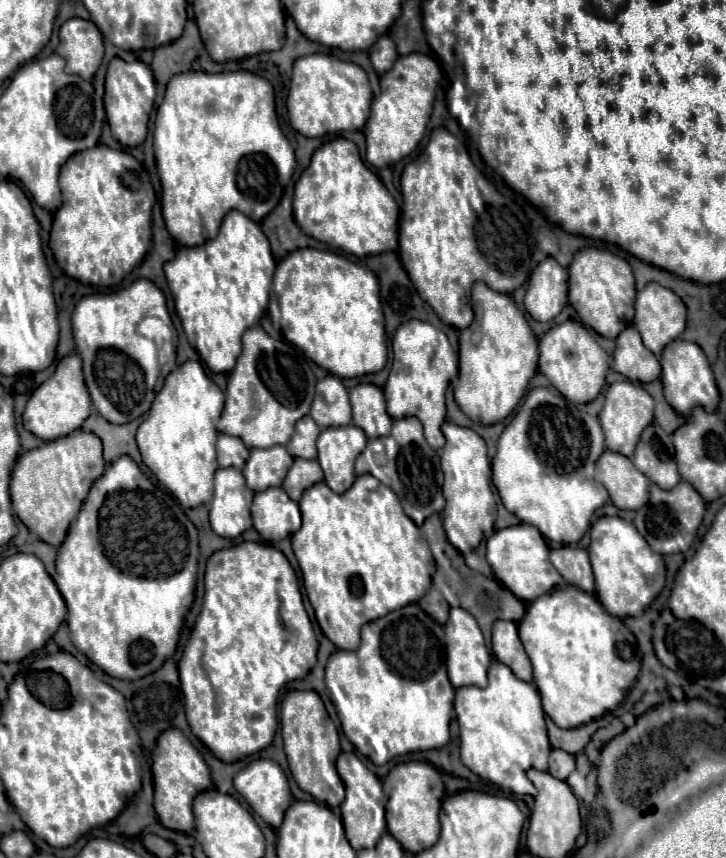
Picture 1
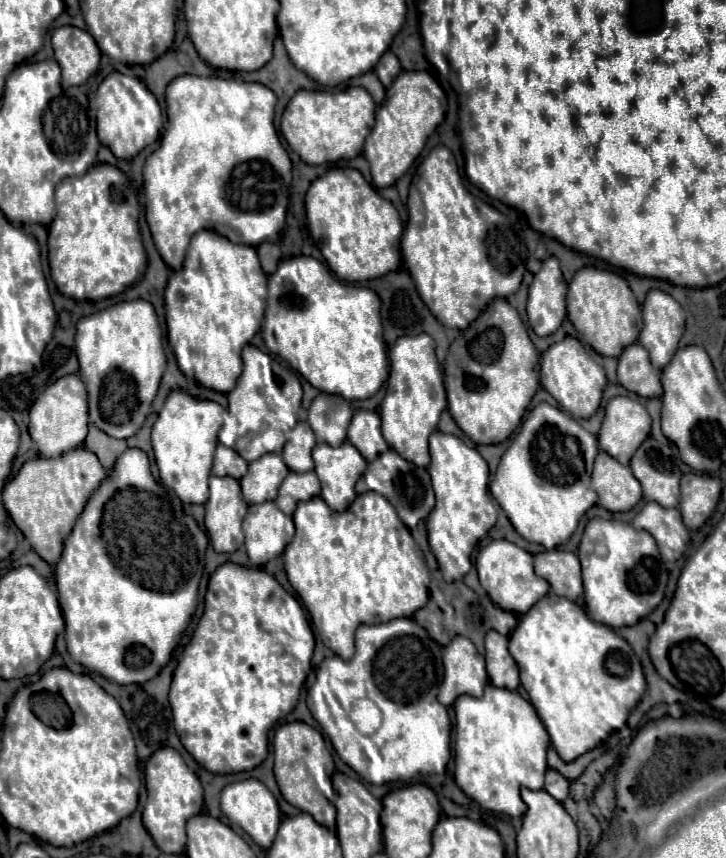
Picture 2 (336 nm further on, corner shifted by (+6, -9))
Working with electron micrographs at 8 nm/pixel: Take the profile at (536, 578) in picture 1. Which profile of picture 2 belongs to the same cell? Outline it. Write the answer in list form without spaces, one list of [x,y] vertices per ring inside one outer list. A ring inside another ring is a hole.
[[[493,540],[489,546],[485,546],[479,552],[475,566],[479,570],[481,586],[491,596],[493,604],[517,616],[525,614],[539,598],[549,592],[549,582],[533,572],[533,556],[507,540]]]

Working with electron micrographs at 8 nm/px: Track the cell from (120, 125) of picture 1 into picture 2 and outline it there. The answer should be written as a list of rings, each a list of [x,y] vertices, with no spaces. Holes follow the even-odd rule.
[[[109,74],[97,88],[97,136],[99,142],[109,146],[115,158],[131,160],[137,156],[145,146],[153,144],[159,138],[161,130],[161,108],[147,86],[137,80],[135,76],[125,76],[127,80],[119,78],[121,74]],[[123,84],[133,92],[129,92]],[[135,96],[135,98],[133,98]]]

